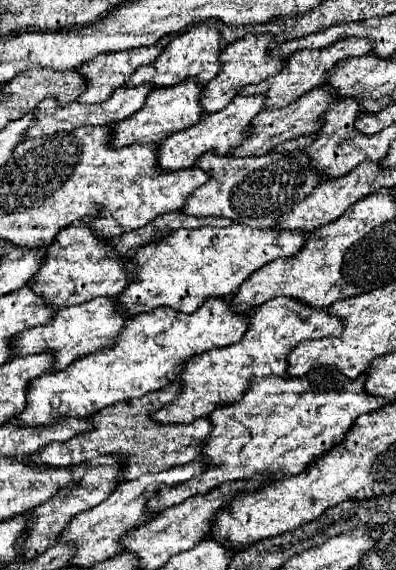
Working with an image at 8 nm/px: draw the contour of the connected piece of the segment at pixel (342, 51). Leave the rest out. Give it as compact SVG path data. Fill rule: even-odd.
M343 38L335 44L331 44L329 48L323 48L323 50L299 50L295 52L293 56L287 58L287 62L283 64L283 68L259 82L259 84L251 84L251 86L245 86L239 90L241 96L251 96L251 94L263 94L265 96L265 110L273 110L273 108L285 108L289 106L293 100L297 100L299 96L303 96L305 92L313 90L313 88L319 88L325 84L325 76L329 72L329 68L333 68L333 64L345 60L345 58L353 58L353 56L363 56L371 50L371 42L367 38Z

